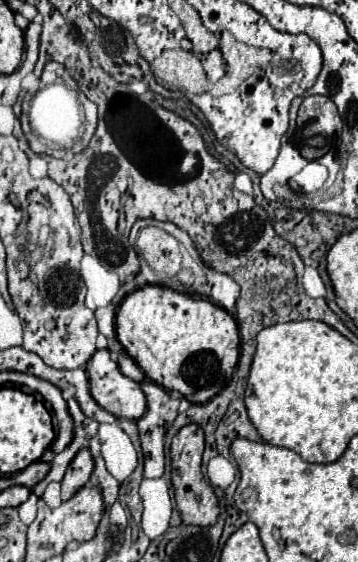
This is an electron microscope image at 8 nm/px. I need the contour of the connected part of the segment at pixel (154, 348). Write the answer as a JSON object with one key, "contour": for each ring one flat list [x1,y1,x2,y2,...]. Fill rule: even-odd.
{"contour":[[147,284,127,294,115,314,115,332,149,380,169,392,179,392,193,404,203,404,219,394,231,380,239,358,235,318,209,300,191,298,167,286]]}

